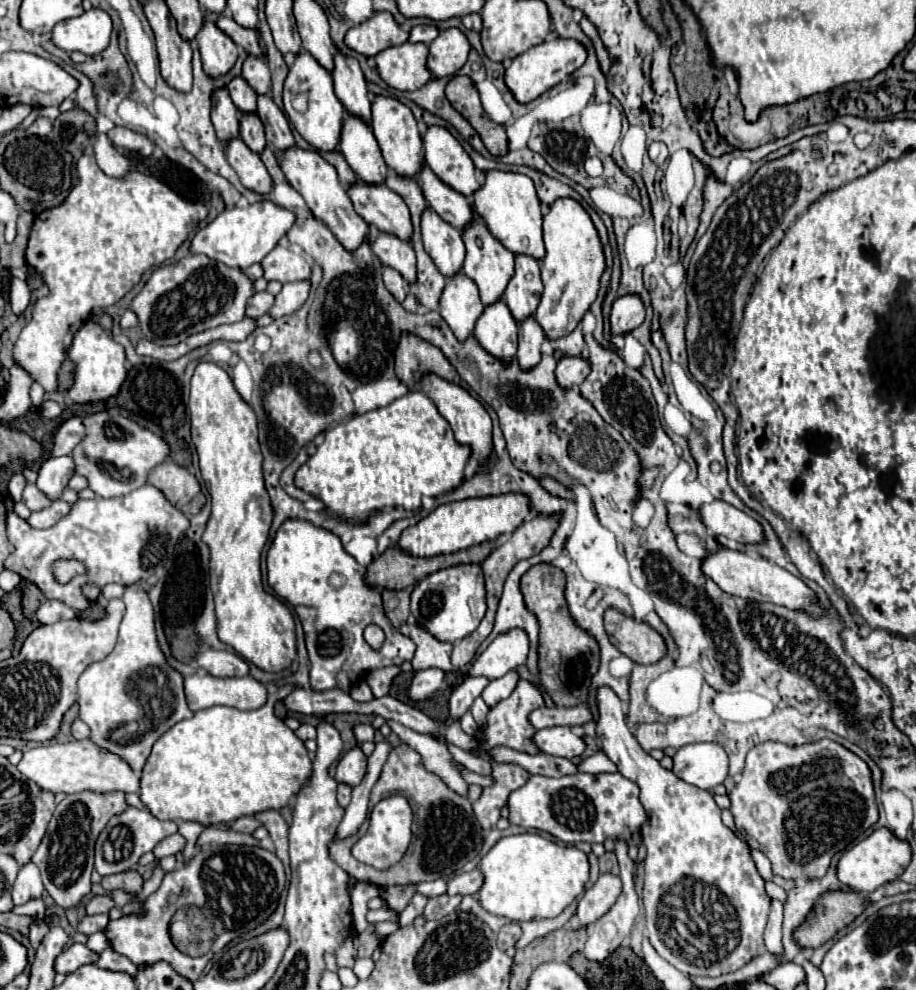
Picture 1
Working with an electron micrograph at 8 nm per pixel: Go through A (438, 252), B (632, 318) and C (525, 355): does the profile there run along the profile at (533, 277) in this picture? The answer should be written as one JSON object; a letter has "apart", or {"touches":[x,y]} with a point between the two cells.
{"A":"apart","B":"apart","C":{"touches":[526,317]}}

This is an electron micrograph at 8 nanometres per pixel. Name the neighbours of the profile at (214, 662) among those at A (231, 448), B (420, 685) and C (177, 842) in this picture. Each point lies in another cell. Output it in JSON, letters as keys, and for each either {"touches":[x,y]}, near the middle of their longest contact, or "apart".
{"A":{"touches":[241,656]},"B":"apart","C":"apart"}

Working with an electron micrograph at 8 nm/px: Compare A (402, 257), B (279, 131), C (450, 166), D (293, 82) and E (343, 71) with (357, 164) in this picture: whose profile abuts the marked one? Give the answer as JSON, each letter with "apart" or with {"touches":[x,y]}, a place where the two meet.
{"A":"apart","B":"apart","C":"apart","D":{"touches":[340,130]},"E":{"touches":[358,116]}}

